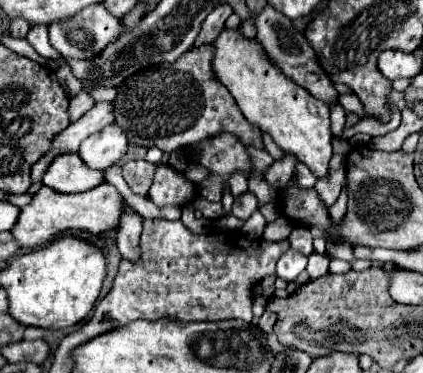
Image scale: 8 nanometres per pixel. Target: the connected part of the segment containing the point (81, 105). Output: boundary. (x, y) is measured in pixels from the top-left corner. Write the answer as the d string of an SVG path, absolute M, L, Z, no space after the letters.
M84 87L84 91L70 101L70 109L68 109L68 111L70 111L70 119L72 119L72 121L80 119L92 105L94 105L94 99L86 93L86 87Z

